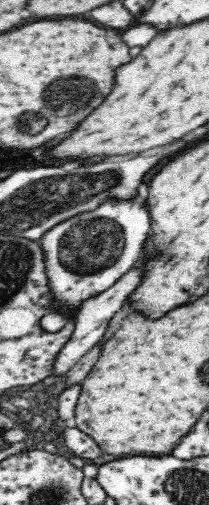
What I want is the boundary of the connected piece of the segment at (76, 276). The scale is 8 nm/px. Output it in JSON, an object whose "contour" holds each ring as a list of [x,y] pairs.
{"contour":[[[138,194],[131,198],[109,196],[97,208],[80,212],[53,226],[53,229],[37,240],[41,247],[41,253],[45,255],[47,285],[51,289],[51,301],[53,301],[51,311],[57,311],[59,315],[65,317],[65,320],[73,319],[73,322],[76,322],[78,310],[85,301],[110,289],[140,261],[144,248],[153,234],[152,226],[148,202]]]}

